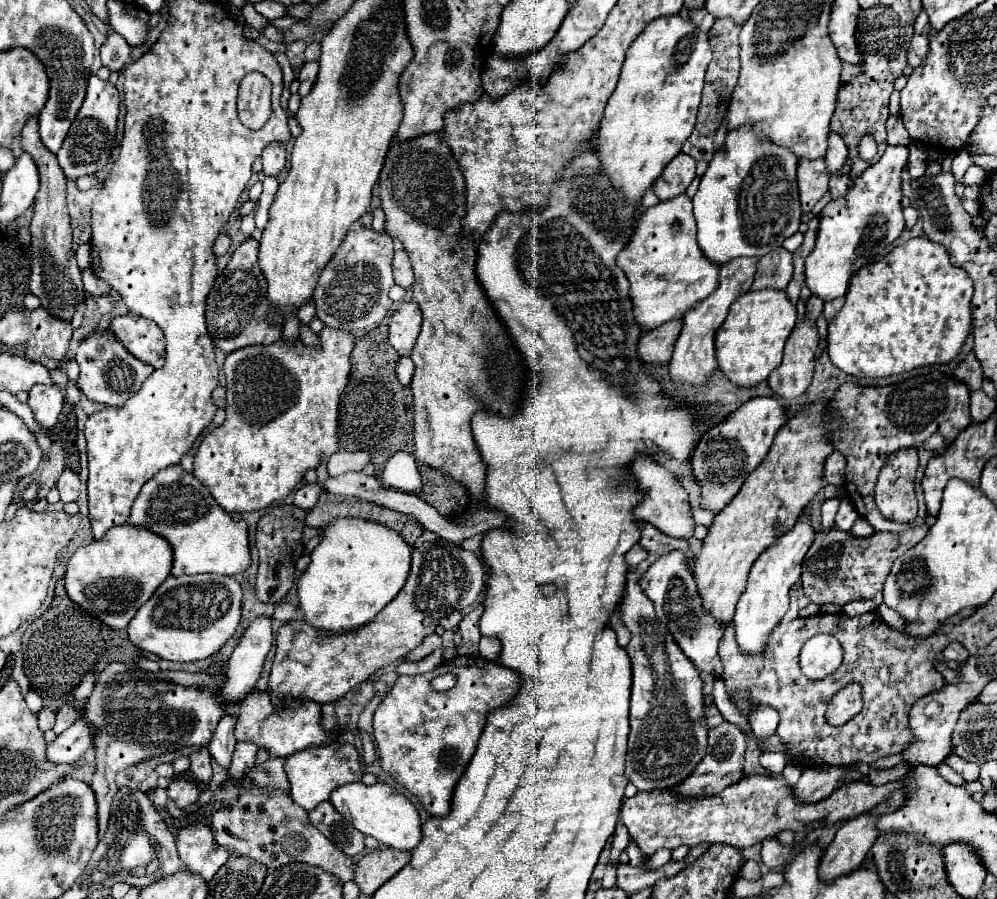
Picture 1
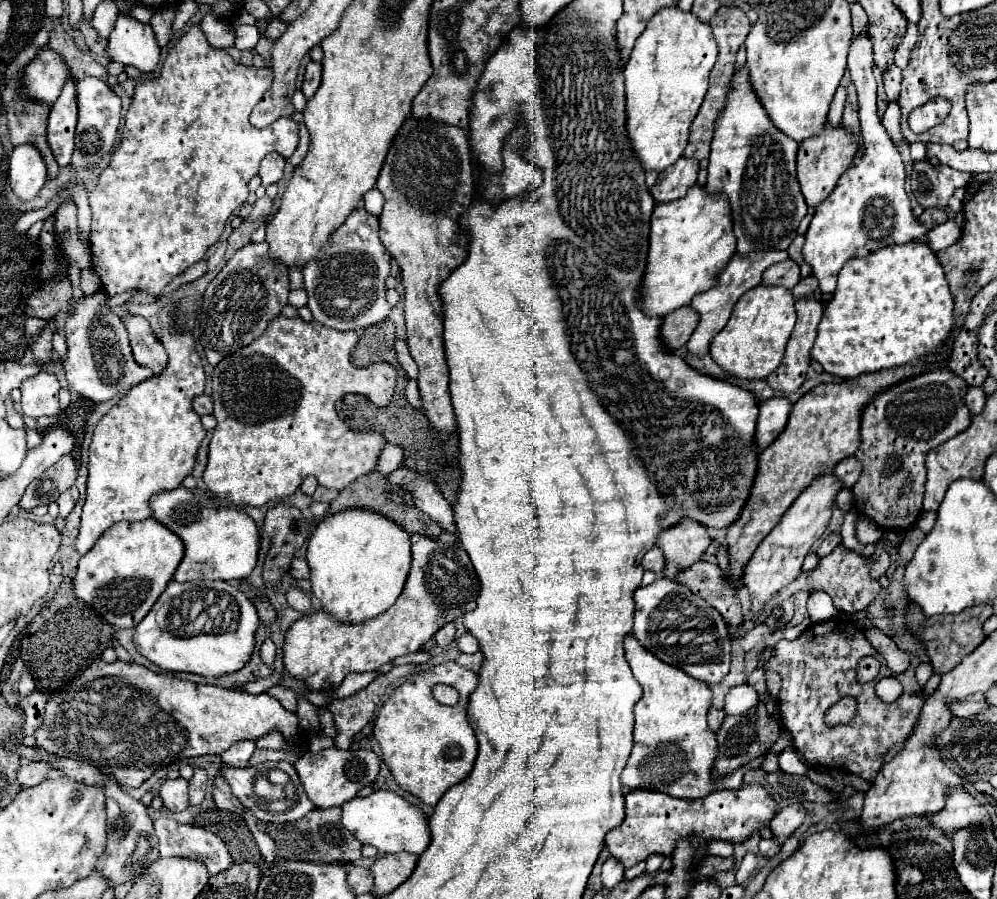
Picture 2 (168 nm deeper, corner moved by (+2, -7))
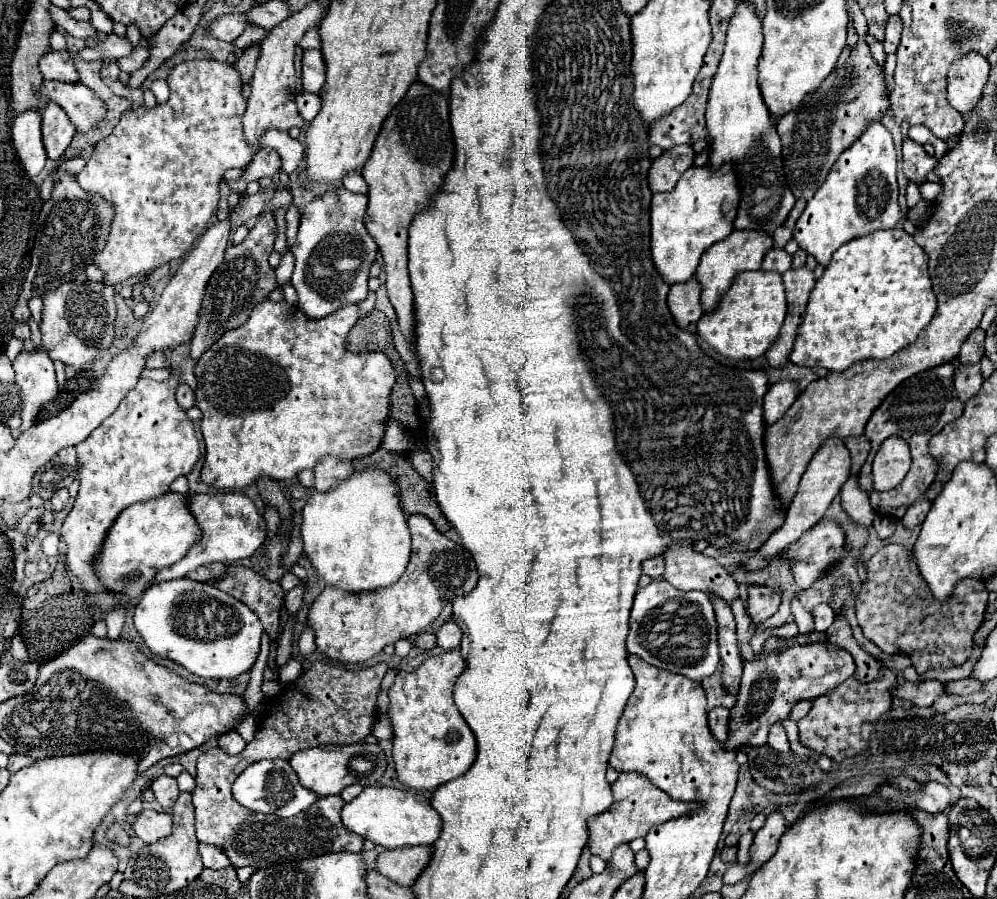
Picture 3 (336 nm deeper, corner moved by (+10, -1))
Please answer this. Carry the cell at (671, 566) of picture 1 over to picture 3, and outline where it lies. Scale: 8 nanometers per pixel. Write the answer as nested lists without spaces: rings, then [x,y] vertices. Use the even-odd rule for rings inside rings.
[[[654,580],[646,588],[638,588],[632,614],[630,614],[630,636],[628,652],[644,658],[648,664],[668,670],[672,674],[682,674],[692,680],[702,680],[716,672],[720,664],[718,642],[716,642],[716,618],[710,598],[704,592],[682,592],[676,590],[666,580]],[[672,598],[678,600],[678,612],[652,612],[662,608]]]

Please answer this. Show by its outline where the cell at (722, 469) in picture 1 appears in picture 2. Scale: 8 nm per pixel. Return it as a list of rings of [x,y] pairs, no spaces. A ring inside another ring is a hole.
[[[774,396],[774,398],[760,402],[756,434],[754,434],[754,444],[756,444],[758,452],[762,452],[784,430],[786,422],[788,422],[790,408],[792,406],[784,396]]]

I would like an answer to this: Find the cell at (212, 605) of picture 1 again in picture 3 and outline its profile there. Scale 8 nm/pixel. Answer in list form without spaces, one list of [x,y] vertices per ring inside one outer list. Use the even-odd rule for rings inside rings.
[[[170,580],[150,586],[134,610],[134,626],[152,654],[170,658],[188,672],[232,680],[252,670],[262,640],[260,618],[240,600],[206,582]]]

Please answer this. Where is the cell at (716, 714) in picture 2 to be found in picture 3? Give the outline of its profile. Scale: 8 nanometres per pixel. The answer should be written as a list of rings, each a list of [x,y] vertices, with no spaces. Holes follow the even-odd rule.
[[[722,706],[714,708],[708,712],[708,726],[712,736],[720,742],[726,744],[728,742],[728,720],[730,720],[730,712]]]

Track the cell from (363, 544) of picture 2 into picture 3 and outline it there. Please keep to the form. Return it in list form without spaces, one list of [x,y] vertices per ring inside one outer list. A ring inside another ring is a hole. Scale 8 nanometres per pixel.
[[[380,468],[354,470],[336,488],[330,488],[328,492],[314,490],[306,500],[302,516],[304,552],[324,584],[346,592],[370,592],[394,584],[404,574],[410,560],[412,538],[406,524],[406,514],[400,506],[400,488],[388,472]]]

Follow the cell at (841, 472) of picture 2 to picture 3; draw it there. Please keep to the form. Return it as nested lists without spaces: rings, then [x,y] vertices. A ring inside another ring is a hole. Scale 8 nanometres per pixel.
[[[850,436],[850,438],[846,438],[846,446],[852,454],[852,474],[858,474],[868,458],[870,440],[866,436]]]

